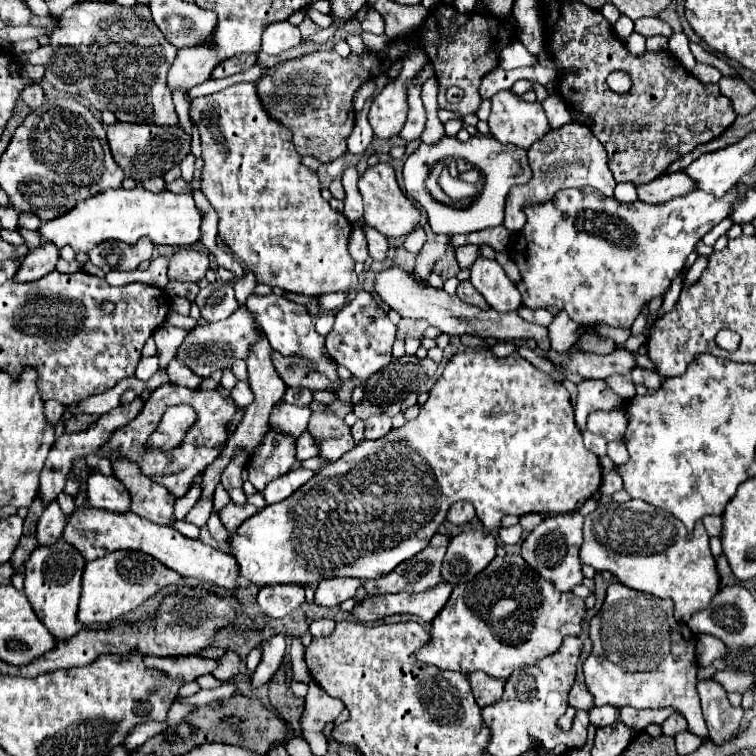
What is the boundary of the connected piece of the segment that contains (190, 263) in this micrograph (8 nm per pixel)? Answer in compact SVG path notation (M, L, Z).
M180 248L170 258L168 276L170 280L178 280L178 282L198 282L200 278L204 278L208 268L210 266L206 254L196 252L192 248Z

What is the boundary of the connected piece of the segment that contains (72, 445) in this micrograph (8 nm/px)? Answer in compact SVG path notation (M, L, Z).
M136 398L134 402L130 402L130 404L120 404L120 406L116 406L114 410L110 410L108 414L100 416L98 422L94 422L88 430L82 430L82 432L76 432L76 434L62 434L62 436L54 442L54 446L52 446L52 450L50 450L48 458L46 458L46 462L44 462L42 474L40 474L40 494L42 494L44 504L50 504L52 500L56 500L56 496L64 490L64 484L66 484L66 480L68 480L68 476L70 476L70 468L72 468L74 460L84 458L84 456L88 456L88 454L96 454L96 452L110 440L110 436L112 436L118 428L126 426L130 420L134 420L134 418L138 416L138 412L142 410L142 406L144 406L144 400Z

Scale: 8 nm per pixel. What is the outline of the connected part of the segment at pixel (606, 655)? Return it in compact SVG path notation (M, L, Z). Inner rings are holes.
M614 582L606 590L602 610L590 620L590 640L592 652L582 672L596 706L632 706L636 710L674 708L688 720L692 734L708 740L696 692L698 664L694 656L694 634L674 618L672 600L662 600Z

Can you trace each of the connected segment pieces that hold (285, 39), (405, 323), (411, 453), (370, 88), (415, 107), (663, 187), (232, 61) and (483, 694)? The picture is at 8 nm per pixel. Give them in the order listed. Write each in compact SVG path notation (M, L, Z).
M282 22L282 24L270 24L270 28L266 28L264 36L262 36L262 52L270 54L270 56L278 56L284 50L290 50L292 46L302 42L302 34L300 28L290 24L290 22Z
M402 320L398 324L398 336L402 340L406 340L406 338L422 338L426 326L428 324L422 322L422 320Z
M484 348L484 350L466 350L466 352L456 352L448 360L448 364L444 368L444 374L440 376L440 380L430 390L430 396L428 396L426 404L420 406L420 414L418 414L416 420L406 422L402 428L390 430L390 434L380 438L380 440L370 440L370 442L364 440L364 442L360 442L356 448L346 452L338 462L326 464L320 472L316 472L310 478L310 482L306 482L302 488L298 488L298 492L294 492L294 496L290 496L290 500L286 500L282 504L266 506L264 510L254 514L230 538L230 544L232 544L230 554L234 554L234 558L238 560L240 574L244 578L248 578L250 582L258 584L258 586L264 586L264 584L314 586L320 580L334 578L334 576L352 576L352 578L360 578L360 580L380 578L380 576L392 572L400 562L412 558L414 554L418 554L420 550L426 548L430 538L436 534L438 526L446 520L448 508L456 500L472 502L480 522L488 530L492 530L492 528L500 528L500 520L506 514L524 516L524 514L530 514L530 512L538 512L538 514L574 512L588 498L592 498L594 492L598 492L600 482L602 482L602 470L600 470L598 456L592 454L590 450L586 450L586 446L582 442L582 434L574 424L574 410L572 410L572 404L570 404L570 394L560 382L556 382L552 376L538 370L534 364L524 360L518 352L510 354L508 358L498 358L488 348Z
M368 80L368 82L356 92L356 96L354 96L354 108L356 108L356 112L362 110L364 102L366 102L374 92L376 92L376 84L374 84L374 80Z
M428 64L426 72L420 76L420 78L414 78L410 82L410 92L408 92L408 104L410 104L410 112L408 112L408 120L404 124L404 128L400 130L400 138L404 140L416 140L422 136L424 132L424 126L426 126L426 112L424 112L424 106L422 106L422 98L420 98L420 84L426 82L428 78L432 78L434 72L432 72L432 66Z
M672 172L638 188L638 200L646 204L660 204L676 196L684 196L694 188L696 188L696 182L686 172Z
M246 54L226 58L224 62L220 62L220 64L214 68L214 72L212 72L210 78L226 78L226 76L232 76L232 74L244 72L244 70L252 68L254 62L256 62L256 56L246 56Z
M468 674L466 678L470 680L474 698L476 698L480 708L490 706L490 704L494 704L494 700L502 698L502 692L504 692L504 682L502 680L490 678L486 674Z

